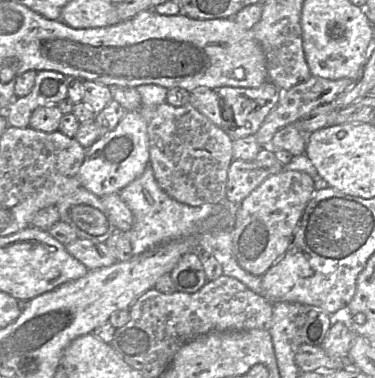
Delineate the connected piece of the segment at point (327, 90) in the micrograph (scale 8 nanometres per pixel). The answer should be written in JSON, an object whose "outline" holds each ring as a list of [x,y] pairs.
{"outline":[[[311,75],[307,81],[283,91],[278,103],[270,111],[261,127],[254,135],[259,144],[262,146],[262,149],[270,147],[273,136],[277,131],[310,114],[318,106],[330,103],[341,93],[353,86],[355,82],[356,81],[348,78],[331,80]]]}

